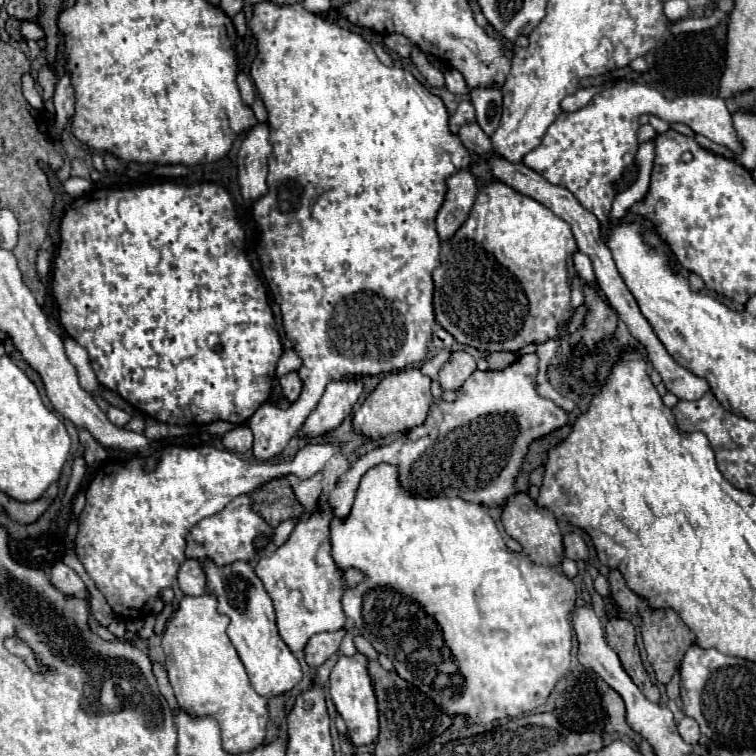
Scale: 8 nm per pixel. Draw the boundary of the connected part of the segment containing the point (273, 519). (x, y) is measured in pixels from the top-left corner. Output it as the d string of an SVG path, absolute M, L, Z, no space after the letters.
M286 477L272 479L262 485L262 489L250 493L254 499L254 509L266 519L268 525L278 527L282 521L298 521L304 515L304 507L298 503Z

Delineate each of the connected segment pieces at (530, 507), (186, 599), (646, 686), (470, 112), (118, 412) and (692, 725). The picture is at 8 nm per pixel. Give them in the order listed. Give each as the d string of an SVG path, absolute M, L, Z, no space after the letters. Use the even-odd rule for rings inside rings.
M514 493L508 497L508 501L502 505L502 523L506 533L524 547L524 553L530 557L530 561L550 567L562 561L564 547L562 547L562 533L558 529L556 517L552 515L552 511L538 507L526 493Z
M184 595L178 611L168 621L162 649L166 653L166 671L178 705L190 715L212 715L222 731L222 747L236 755L262 745L268 709L266 699L254 691L246 669L238 659L236 647L226 635L226 627L228 619L218 613L218 601L214 595Z
M610 619L606 625L606 641L616 651L624 671L638 685L638 689L644 693L644 697L652 703L658 703L658 699L660 699L658 687L652 681L648 681L648 673L640 661L640 651L636 647L636 633L634 633L634 627L630 625L630 621Z
M464 99L464 101L460 103L458 111L454 113L454 119L452 119L452 123L454 123L454 121L458 121L458 125L474 121L474 107L472 107L472 103L470 103L468 99Z
M110 407L110 409L106 411L106 415L108 415L108 419L110 419L114 425L118 425L118 427L124 427L124 425L131 420L131 414L122 411L122 409L118 409L118 407Z
M684 717L680 723L678 723L678 731L682 735L682 739L686 743L696 743L700 739L700 729L698 729L698 723L690 717Z

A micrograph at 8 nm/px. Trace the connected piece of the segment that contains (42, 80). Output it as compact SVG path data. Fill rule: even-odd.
M43 67L38 73L37 82L44 87L43 102L45 103L52 98L54 87L56 87L56 83L54 83L54 75L52 75L51 69Z

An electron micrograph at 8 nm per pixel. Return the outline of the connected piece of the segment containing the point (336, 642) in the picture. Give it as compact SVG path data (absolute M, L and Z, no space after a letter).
M340 629L340 631L334 631L334 633L318 633L318 635L310 637L308 645L304 647L306 663L310 667L320 667L328 657L332 657L338 651L344 633L346 631Z

